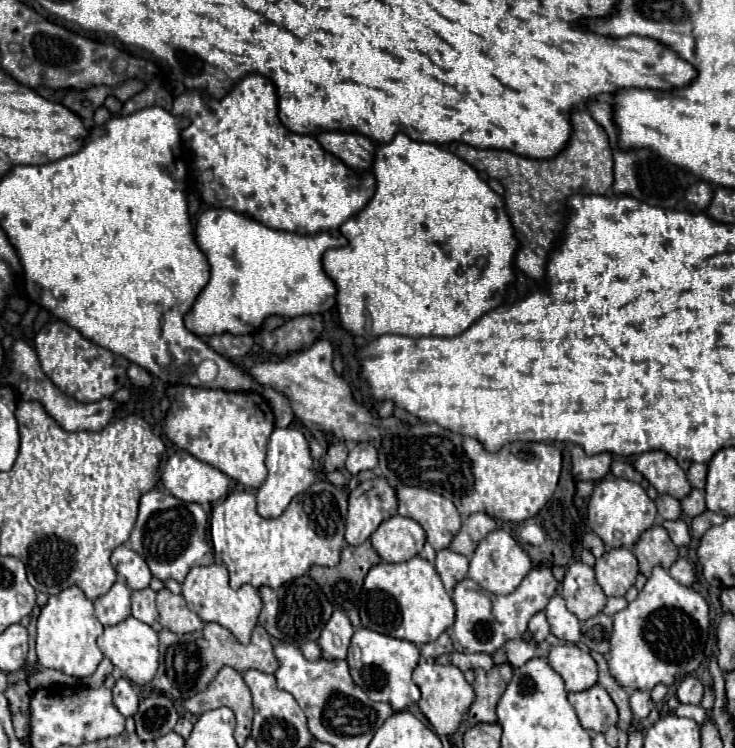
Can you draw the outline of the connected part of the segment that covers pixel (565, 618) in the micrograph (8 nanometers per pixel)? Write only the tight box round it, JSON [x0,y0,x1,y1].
[546,596,580,642]

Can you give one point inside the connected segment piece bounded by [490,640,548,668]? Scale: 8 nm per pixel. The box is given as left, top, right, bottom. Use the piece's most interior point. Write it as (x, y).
(517, 652)

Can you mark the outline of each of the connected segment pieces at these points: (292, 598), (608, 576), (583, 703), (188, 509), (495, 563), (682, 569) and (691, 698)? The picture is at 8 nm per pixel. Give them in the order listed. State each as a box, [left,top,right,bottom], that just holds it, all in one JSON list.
[[260,576,332,644],[594,548,638,596],[568,684,618,732],[130,488,214,584],[468,529,532,594],[668,558,694,588],[678,676,704,704]]

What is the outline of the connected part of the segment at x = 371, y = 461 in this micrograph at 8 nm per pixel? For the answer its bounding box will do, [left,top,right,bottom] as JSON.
[346,442,378,476]

